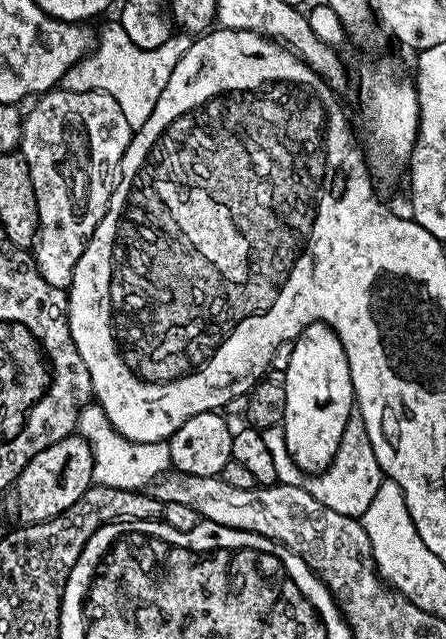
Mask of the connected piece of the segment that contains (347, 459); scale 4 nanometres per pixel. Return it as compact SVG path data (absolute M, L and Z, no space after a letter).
M355 413L350 416L340 439L336 457L325 470L317 473L307 474L292 461L287 443L284 441L284 429L281 424L265 427L261 432L264 437L264 445L267 446L267 450L270 450L272 461L275 462L278 482L302 487L328 509L333 509L336 513L353 519L360 519L366 513L376 492L380 489L384 476L379 461L376 459L376 453L372 450L372 443L361 415Z

